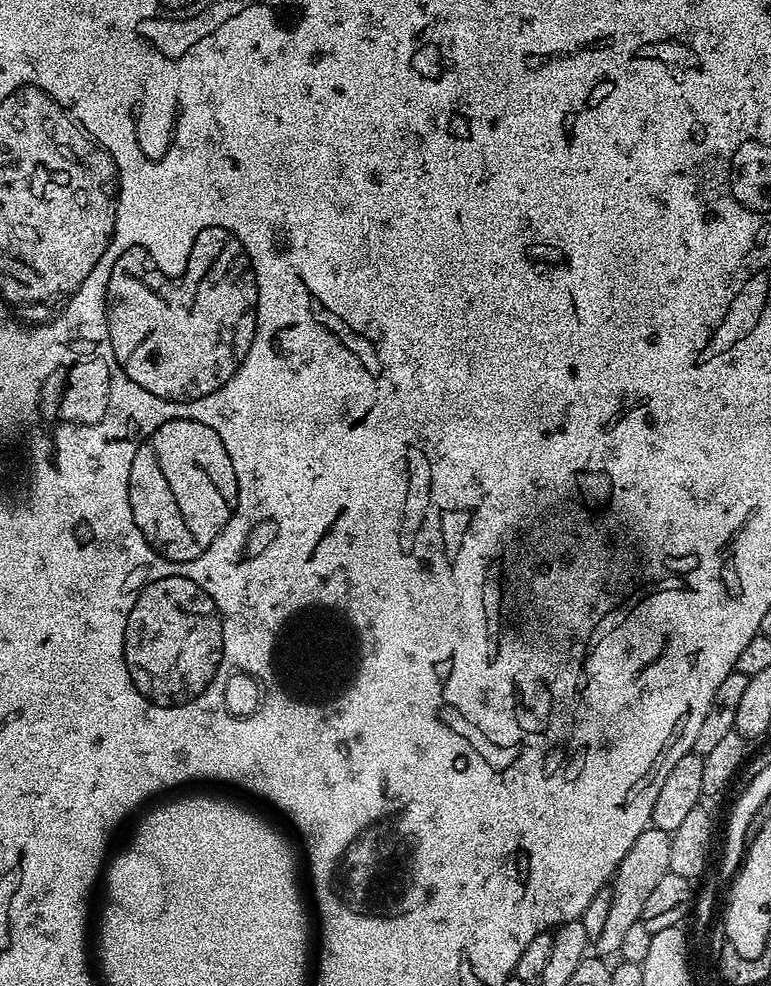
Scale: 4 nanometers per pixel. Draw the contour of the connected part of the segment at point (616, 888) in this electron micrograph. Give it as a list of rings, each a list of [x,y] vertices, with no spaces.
[[[649,827],[634,838],[634,846],[622,858],[622,862],[616,868],[616,874],[610,881],[612,897],[610,898],[610,911],[606,918],[606,923],[602,925],[602,934],[594,941],[601,957],[615,957],[622,946],[623,936],[634,926],[634,922],[640,920],[642,909],[646,906],[646,901],[650,899],[650,893],[654,886],[658,886],[658,881],[664,877],[670,866],[670,842],[672,837],[666,830],[658,830]]]

